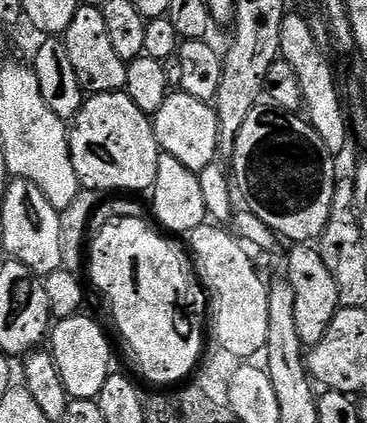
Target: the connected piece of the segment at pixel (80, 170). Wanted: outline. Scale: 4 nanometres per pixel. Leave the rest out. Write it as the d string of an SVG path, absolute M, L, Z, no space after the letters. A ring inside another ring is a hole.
M127 91L98 93L85 98L82 109L71 120L68 133L70 157L81 188L104 193L147 192L156 184L161 149L149 115L142 113Z

